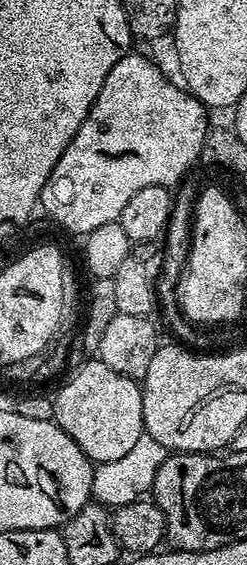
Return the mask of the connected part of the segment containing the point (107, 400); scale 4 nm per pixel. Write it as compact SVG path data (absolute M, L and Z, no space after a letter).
M101 360L86 362L62 387L58 390L58 395L53 395L54 417L58 427L90 457L91 462L97 464L108 460L120 460L120 456L126 455L128 451L140 440L140 436L145 431L144 424L144 404L142 403L142 388L135 379L124 376L120 372L112 372L108 364Z

